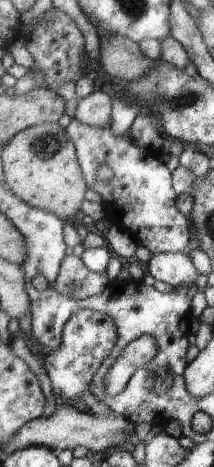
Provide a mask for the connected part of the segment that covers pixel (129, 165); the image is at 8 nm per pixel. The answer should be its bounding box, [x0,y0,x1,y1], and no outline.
[67,119,192,255]

